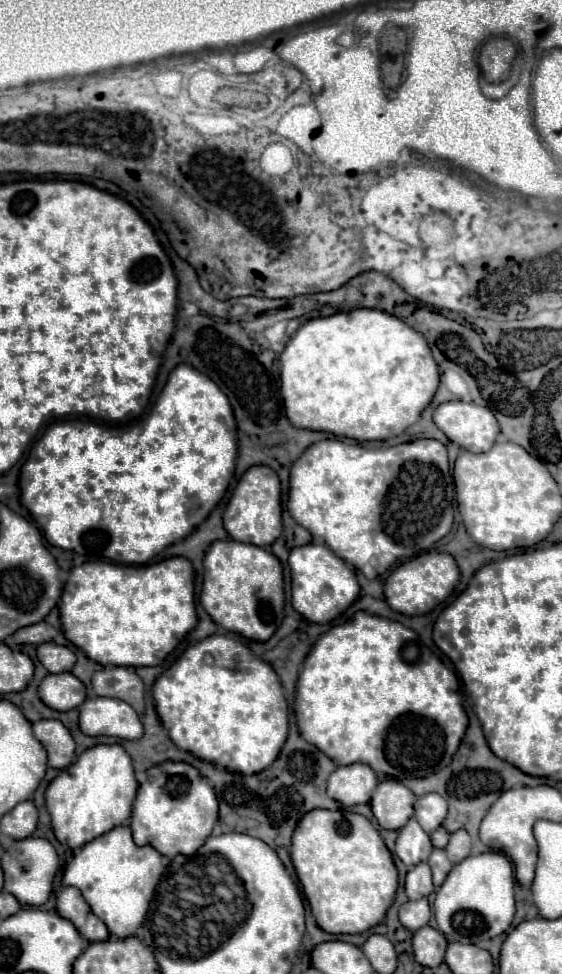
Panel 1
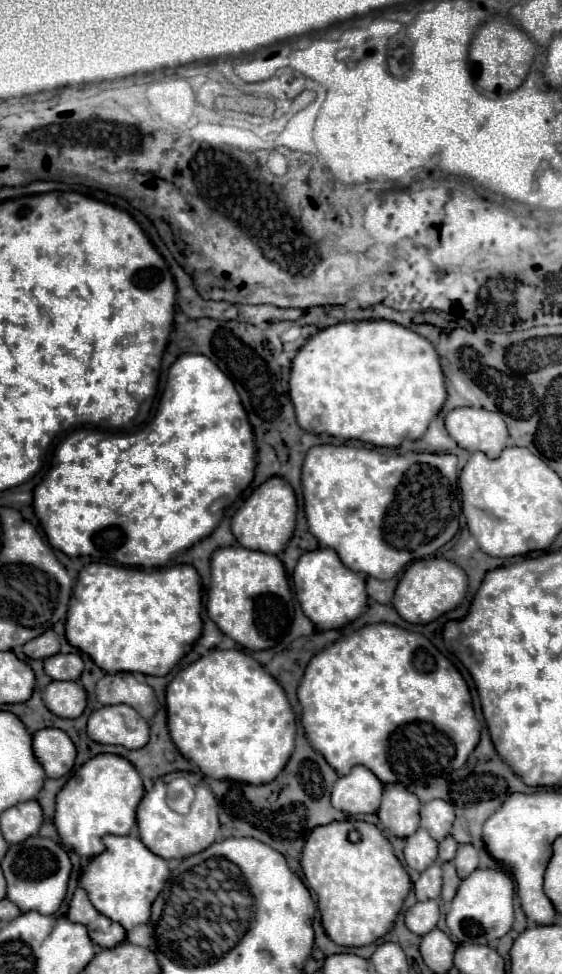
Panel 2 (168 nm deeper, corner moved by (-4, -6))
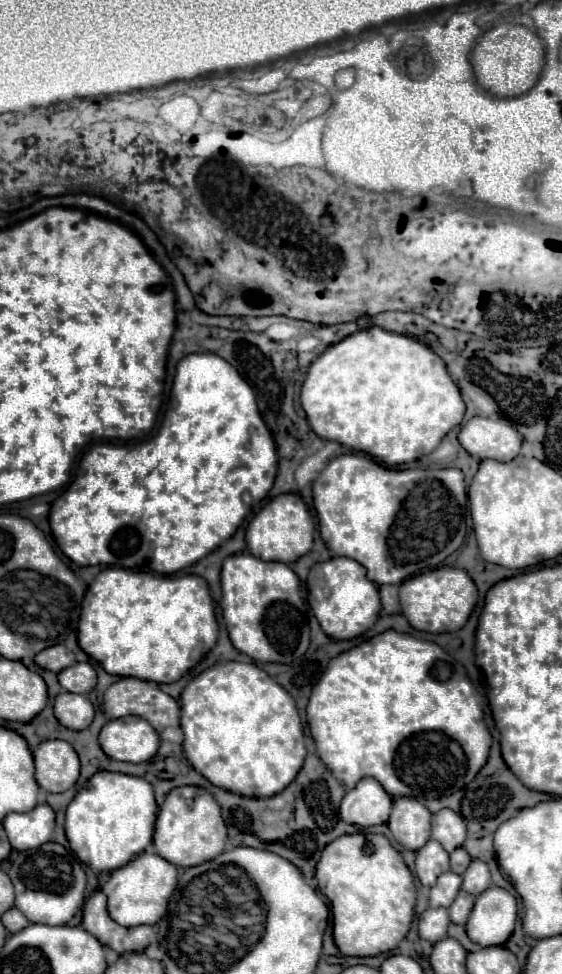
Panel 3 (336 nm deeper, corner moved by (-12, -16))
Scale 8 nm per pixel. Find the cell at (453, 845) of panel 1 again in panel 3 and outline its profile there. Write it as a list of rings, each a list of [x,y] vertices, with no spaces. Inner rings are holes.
[[[472,860],[468,870],[462,874],[462,890],[470,892],[472,896],[482,894],[490,886],[490,870],[488,864],[482,860]]]

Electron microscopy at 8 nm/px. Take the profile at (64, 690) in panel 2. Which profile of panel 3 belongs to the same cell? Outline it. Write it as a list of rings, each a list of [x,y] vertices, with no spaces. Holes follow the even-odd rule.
[[[62,692],[56,696],[54,716],[60,720],[62,726],[66,726],[70,730],[84,730],[90,726],[92,718],[94,718],[94,706],[82,694]]]

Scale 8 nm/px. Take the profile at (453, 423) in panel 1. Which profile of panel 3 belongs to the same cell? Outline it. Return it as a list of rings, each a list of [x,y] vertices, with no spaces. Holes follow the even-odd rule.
[[[474,416],[458,432],[458,442],[474,458],[510,462],[520,454],[520,436],[514,428],[494,418]]]

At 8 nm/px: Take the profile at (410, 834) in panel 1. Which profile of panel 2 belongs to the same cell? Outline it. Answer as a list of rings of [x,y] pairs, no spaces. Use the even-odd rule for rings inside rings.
[[[418,828],[416,834],[406,838],[406,848],[404,848],[404,858],[410,868],[422,872],[428,866],[432,866],[438,858],[438,842],[426,834],[426,830]]]

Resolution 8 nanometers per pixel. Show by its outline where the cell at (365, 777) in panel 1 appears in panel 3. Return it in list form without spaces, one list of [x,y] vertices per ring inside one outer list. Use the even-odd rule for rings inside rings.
[[[362,778],[356,788],[348,790],[340,804],[340,816],[348,824],[362,828],[386,824],[392,808],[392,798],[374,778]]]

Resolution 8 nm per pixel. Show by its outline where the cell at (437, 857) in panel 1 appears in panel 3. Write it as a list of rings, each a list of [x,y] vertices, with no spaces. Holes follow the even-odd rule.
[[[460,890],[458,896],[456,896],[456,900],[454,900],[454,904],[448,908],[450,920],[454,924],[464,924],[466,922],[466,916],[470,914],[470,908],[472,906],[474,906],[474,896],[470,896],[468,892]]]

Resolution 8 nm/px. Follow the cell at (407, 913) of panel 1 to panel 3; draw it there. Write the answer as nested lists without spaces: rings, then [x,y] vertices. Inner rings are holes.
[[[428,908],[420,914],[418,934],[422,940],[428,940],[434,944],[446,936],[448,924],[450,924],[450,916],[446,908]]]

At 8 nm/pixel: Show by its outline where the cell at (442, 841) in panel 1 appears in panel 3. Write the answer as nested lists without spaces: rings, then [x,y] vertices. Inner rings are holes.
[[[456,848],[452,854],[450,854],[450,870],[456,872],[456,874],[464,874],[464,870],[468,868],[470,864],[470,854],[464,850],[464,848]]]

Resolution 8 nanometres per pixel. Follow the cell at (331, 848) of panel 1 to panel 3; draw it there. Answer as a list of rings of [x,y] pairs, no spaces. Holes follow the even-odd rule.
[[[346,834],[330,842],[322,850],[322,856],[316,864],[316,880],[318,880],[318,890],[330,900],[332,922],[334,922],[334,942],[344,956],[378,956],[378,954],[390,952],[408,934],[412,916],[414,916],[414,904],[416,904],[414,880],[400,852],[388,842],[386,836]]]

